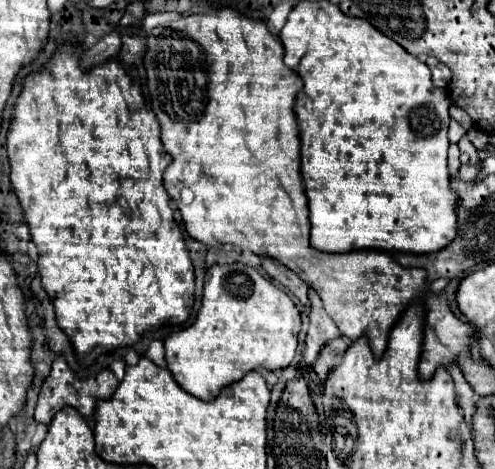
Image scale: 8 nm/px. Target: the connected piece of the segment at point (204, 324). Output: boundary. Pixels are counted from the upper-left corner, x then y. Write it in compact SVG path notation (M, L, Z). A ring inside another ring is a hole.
M244 263L214 265L206 273L202 309L196 323L164 341L166 363L174 381L202 401L212 401L230 383L256 369L286 369L296 353L300 311L294 301Z

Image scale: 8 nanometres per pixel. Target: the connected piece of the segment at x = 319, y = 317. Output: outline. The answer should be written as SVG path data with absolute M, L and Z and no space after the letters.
M310 289L308 293L310 297L310 329L308 329L308 335L306 335L306 349L304 349L304 363L308 367L314 367L318 355L320 355L320 349L330 341L330 339L336 339L340 337L340 331L336 327L336 323L326 315L324 307L322 307L322 301L320 297Z

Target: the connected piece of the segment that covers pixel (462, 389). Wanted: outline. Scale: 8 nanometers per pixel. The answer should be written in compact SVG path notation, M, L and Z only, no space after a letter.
M452 367L452 371L450 371L450 375L452 375L454 383L456 383L458 405L464 409L466 423L468 423L468 425L472 425L472 415L474 415L474 411L476 411L476 395L474 395L474 391L470 389L468 381L464 379L464 375L460 375L460 373L462 373L462 371L460 371L460 369L456 369L456 367Z

